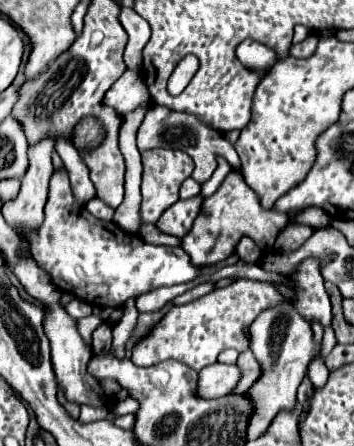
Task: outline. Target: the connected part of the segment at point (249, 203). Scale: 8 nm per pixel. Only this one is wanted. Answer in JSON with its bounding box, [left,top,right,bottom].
[181,170,331,266]

